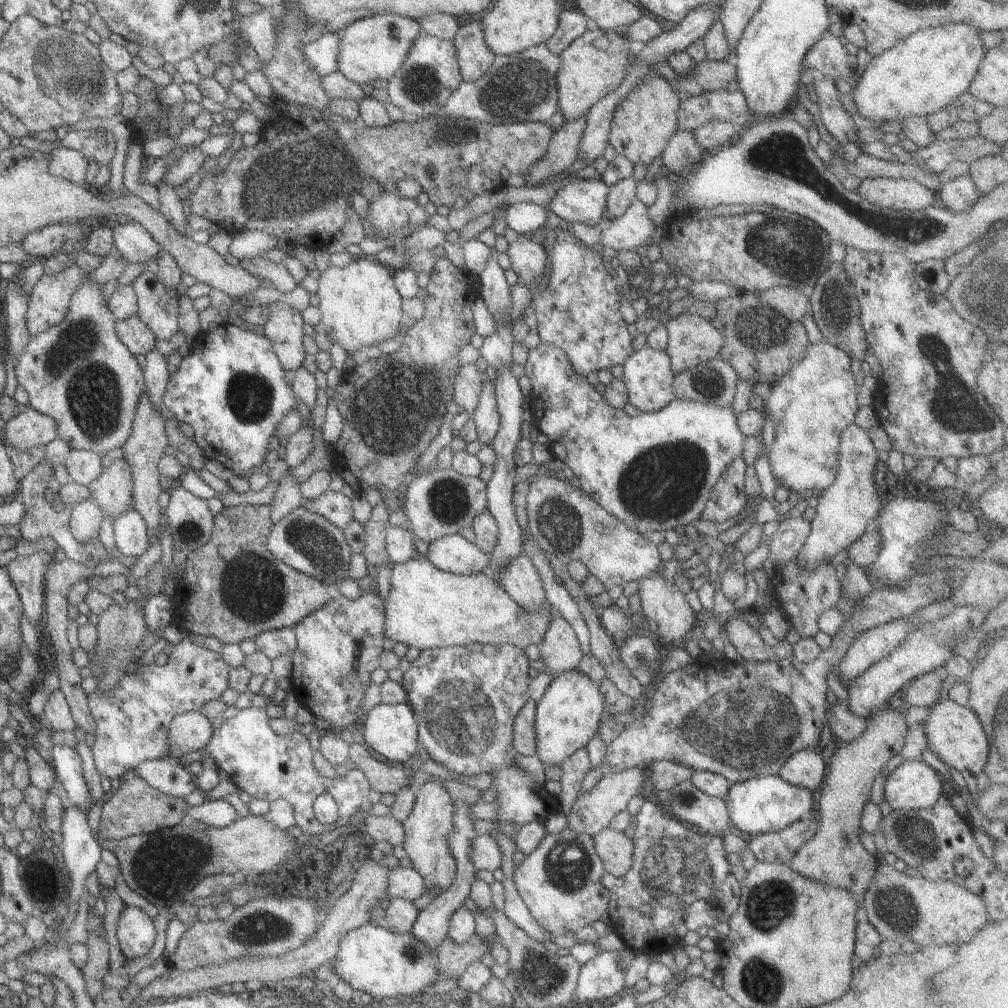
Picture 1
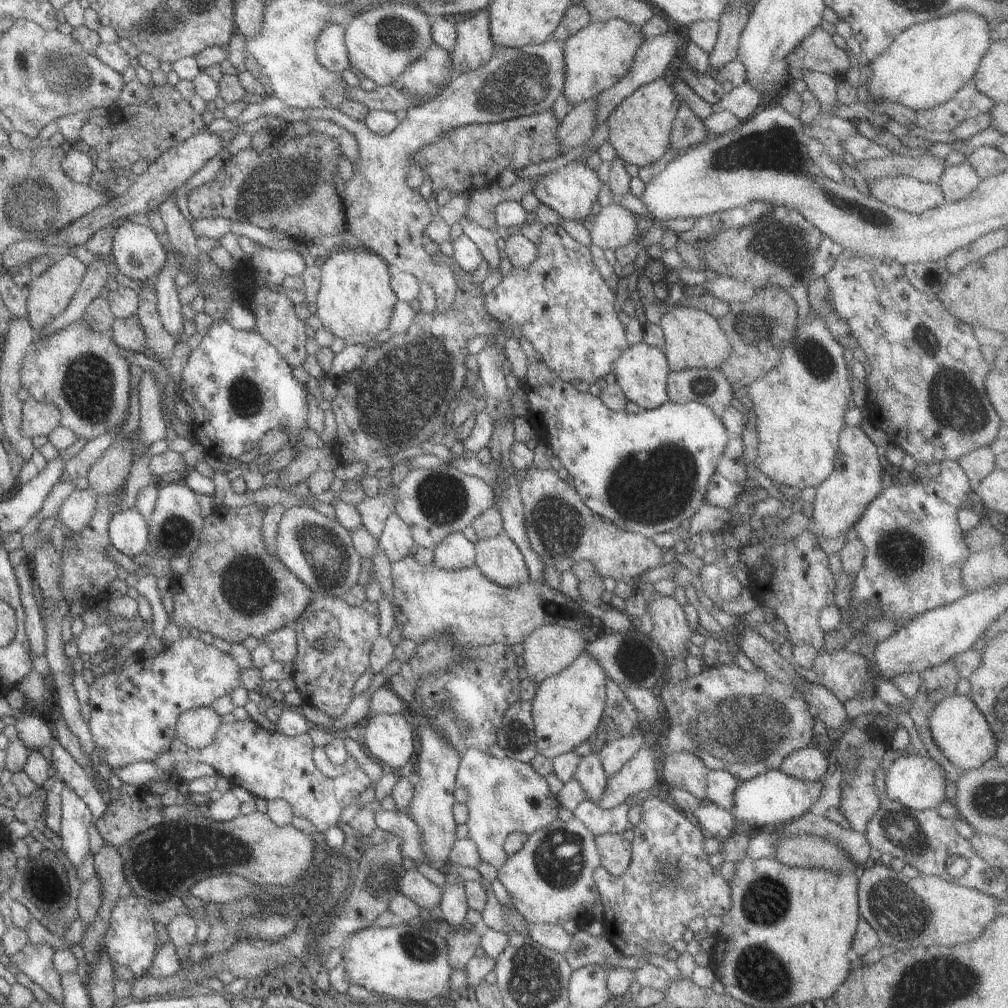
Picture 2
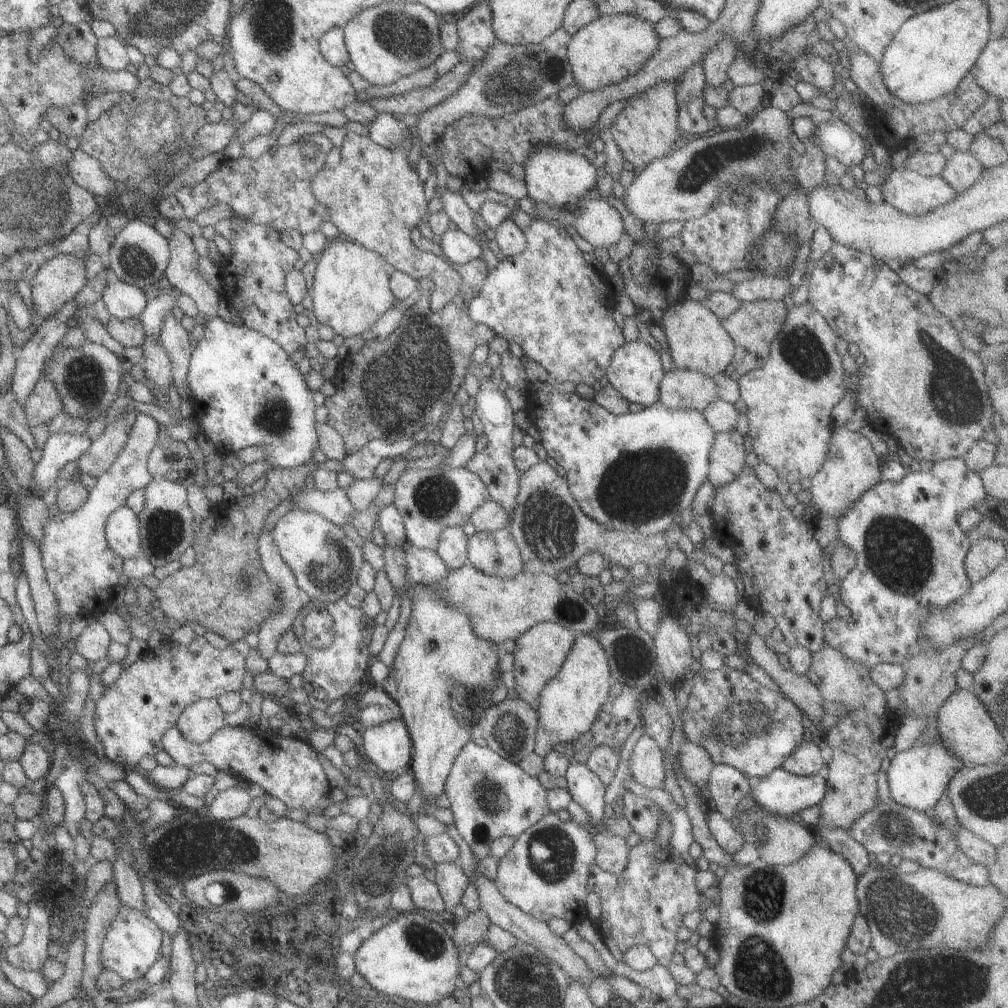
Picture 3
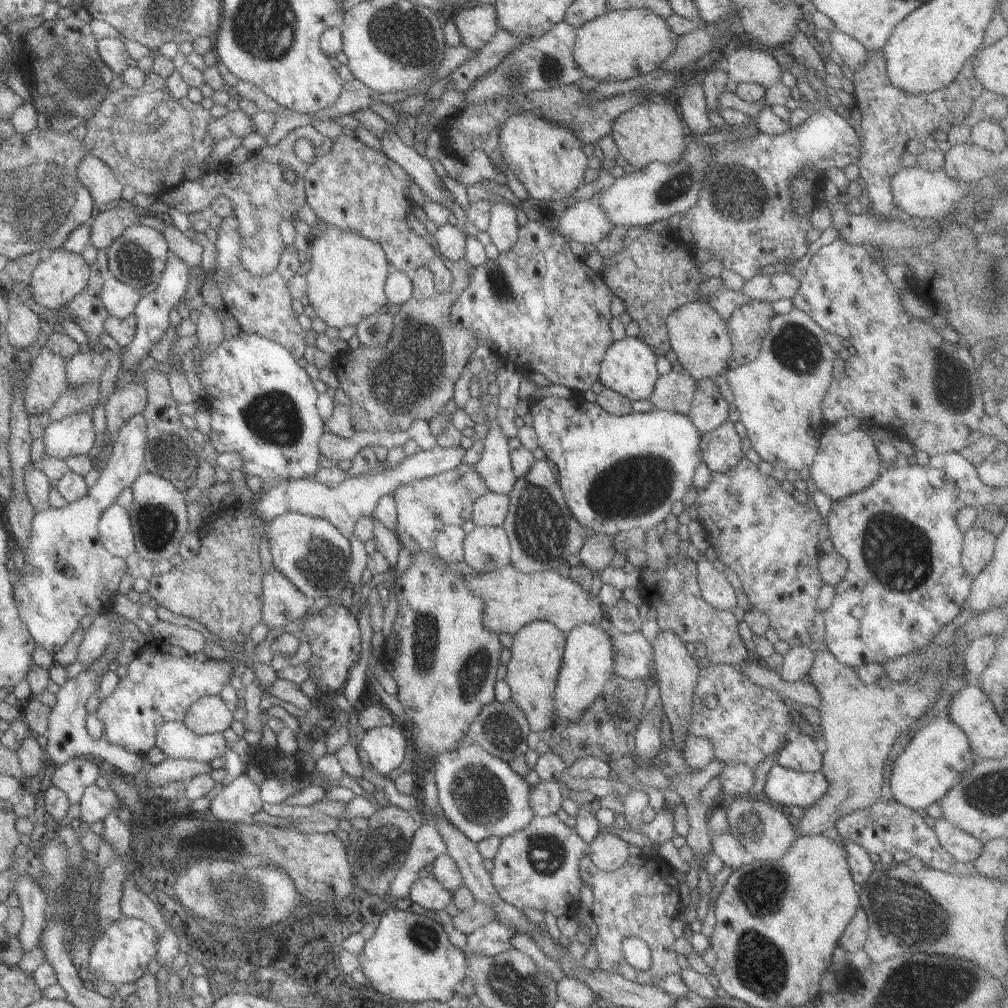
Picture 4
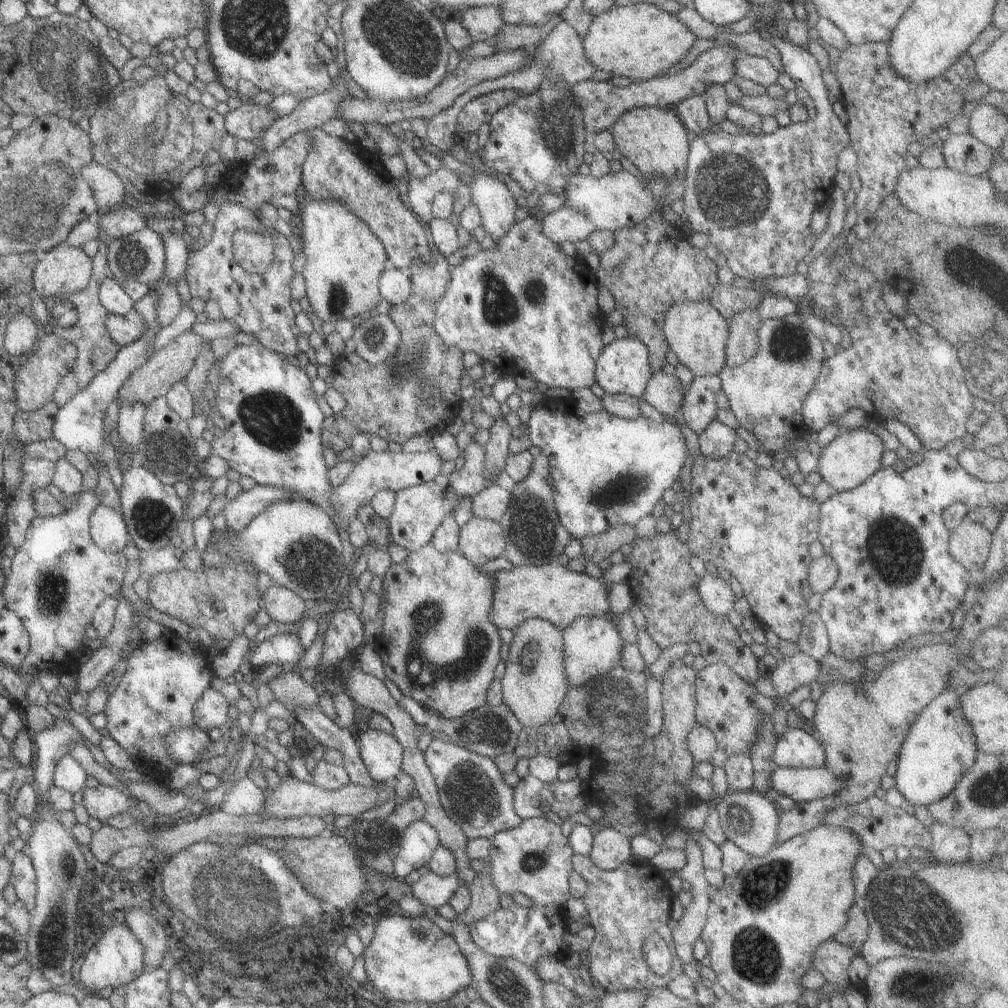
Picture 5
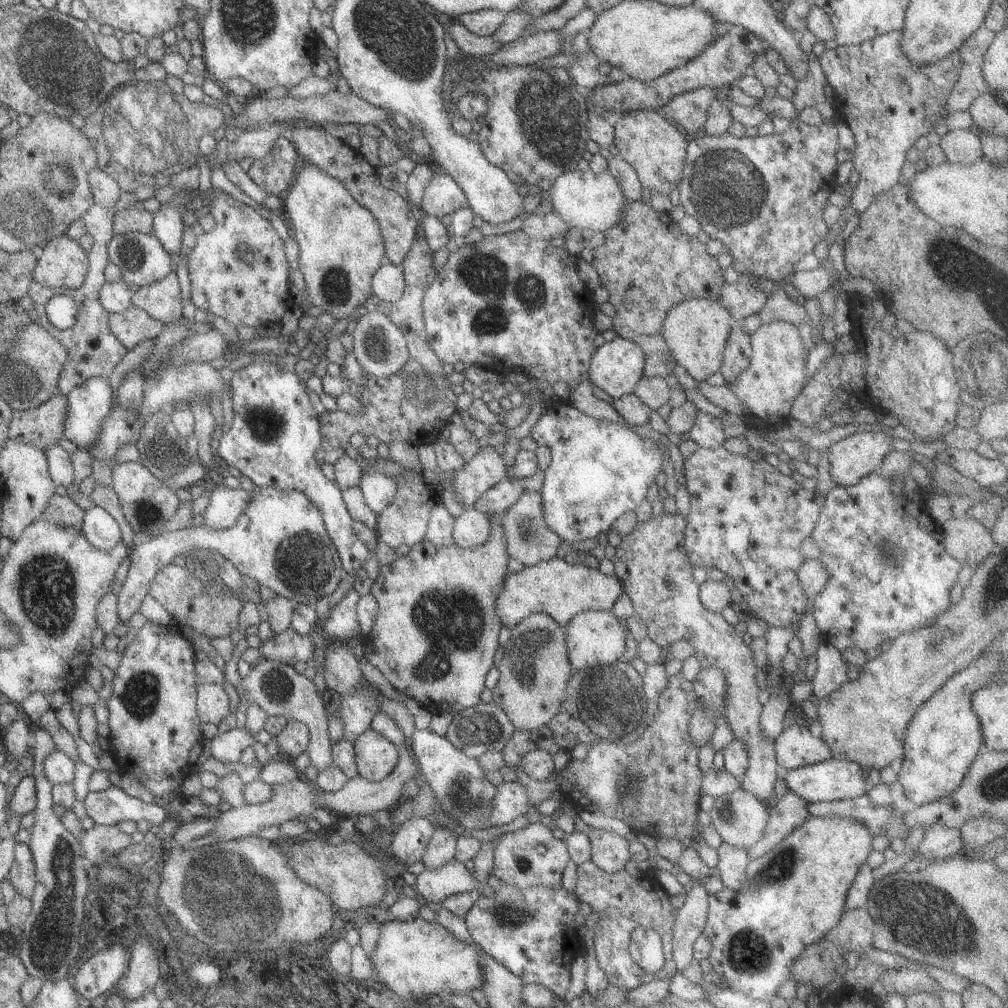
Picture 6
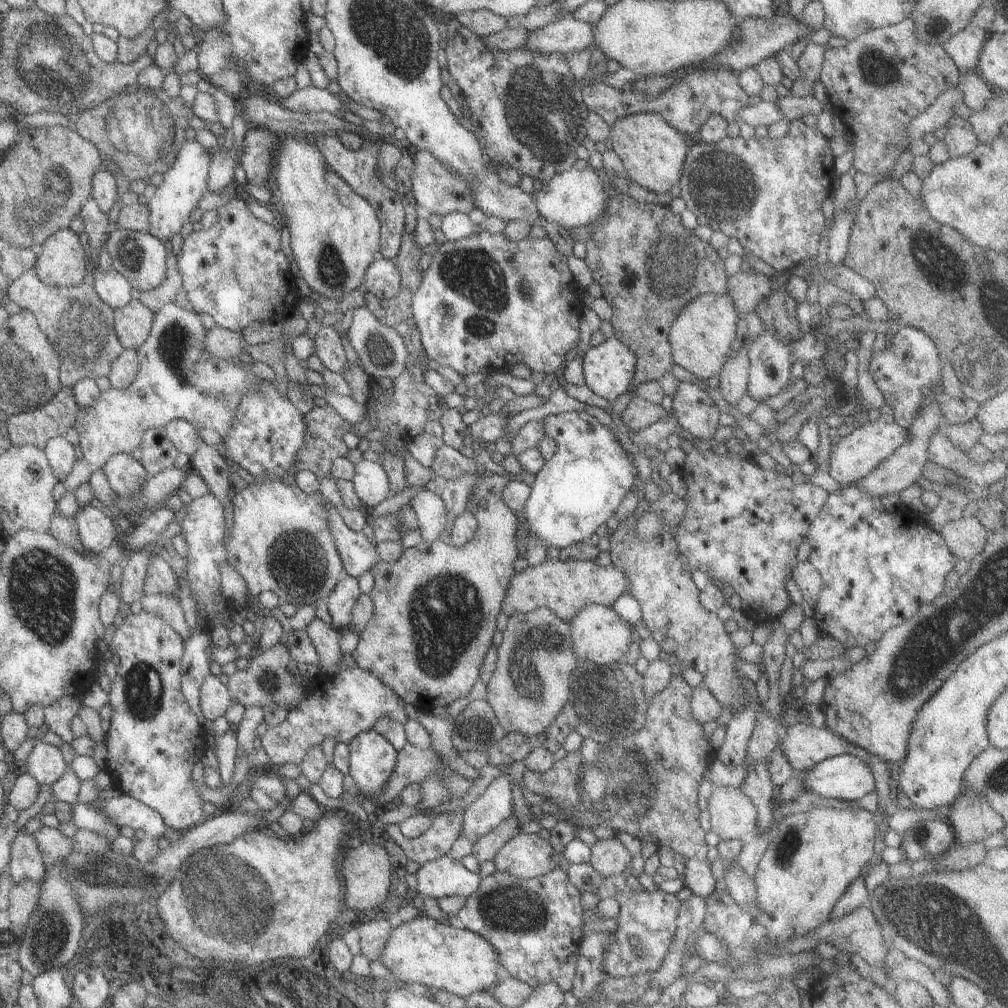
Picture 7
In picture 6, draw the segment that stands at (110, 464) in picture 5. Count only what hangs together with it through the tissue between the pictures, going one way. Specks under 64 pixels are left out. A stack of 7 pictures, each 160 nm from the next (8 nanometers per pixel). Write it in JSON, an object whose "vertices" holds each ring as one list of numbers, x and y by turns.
{"vertices":[[91,377,66,395,63,435,77,449,87,449,99,436,99,424,113,402,106,378]]}

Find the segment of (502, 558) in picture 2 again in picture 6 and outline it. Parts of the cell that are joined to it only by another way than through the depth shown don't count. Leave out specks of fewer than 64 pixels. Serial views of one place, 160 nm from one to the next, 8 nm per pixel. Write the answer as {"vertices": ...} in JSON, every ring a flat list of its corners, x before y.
{"vertices":[[465,506,460,516,452,522,452,542,461,548,482,545,490,538,489,518,473,506]]}

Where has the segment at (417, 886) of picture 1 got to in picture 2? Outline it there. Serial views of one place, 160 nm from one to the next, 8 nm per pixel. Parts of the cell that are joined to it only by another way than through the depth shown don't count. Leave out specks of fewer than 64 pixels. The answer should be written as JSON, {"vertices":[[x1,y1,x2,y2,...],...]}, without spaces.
{"vertices":[[415,869,406,870,397,881,397,890,420,909,430,909,440,902,441,888,431,883]]}

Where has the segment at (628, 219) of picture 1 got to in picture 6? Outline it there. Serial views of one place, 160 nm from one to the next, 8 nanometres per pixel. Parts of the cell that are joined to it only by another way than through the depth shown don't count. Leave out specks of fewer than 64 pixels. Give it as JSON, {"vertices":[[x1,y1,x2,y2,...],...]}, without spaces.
{"vertices":[[535,211,526,214,519,229,532,239,545,239,547,241,557,236,563,237,569,228,571,227,566,225,565,221,561,220,555,212,549,211,540,215,539,212]]}

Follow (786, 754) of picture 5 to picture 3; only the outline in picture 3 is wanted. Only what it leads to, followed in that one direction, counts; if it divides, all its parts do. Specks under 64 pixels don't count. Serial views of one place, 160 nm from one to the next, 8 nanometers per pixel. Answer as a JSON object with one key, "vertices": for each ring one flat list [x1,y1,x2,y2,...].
{"vertices":[[802,740,789,756,781,763,781,768,794,775,815,775,823,766,819,748,811,741]]}

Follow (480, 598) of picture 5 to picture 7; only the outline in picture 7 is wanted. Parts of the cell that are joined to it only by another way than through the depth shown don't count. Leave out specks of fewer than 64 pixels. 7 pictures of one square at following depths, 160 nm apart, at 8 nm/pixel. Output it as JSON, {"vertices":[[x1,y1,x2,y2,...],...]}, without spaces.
{"vertices":[[482,471,471,490,471,500,467,500,467,508,465,511,470,511,476,520,475,533,465,544,459,547,439,545,435,542,420,541,419,544,404,549,401,556,395,560,395,562,386,563,378,560,368,570,371,572,374,578,373,588,369,591,369,598,373,605,373,612,371,618,367,621,367,624,361,628,358,633,358,641,355,648,350,652,352,659,357,667,365,672,370,672,373,676,376,676,387,688,390,688,405,702,411,704,415,709,427,711,433,709,436,706,447,707,453,700,459,697,464,697,468,694,471,686,475,684,475,681,479,679,479,666,481,666,481,660,487,652,487,648,491,645,491,636,495,632,495,617,499,614,501,608,501,601,505,596,505,591,508,587,509,579,516,573,513,570,513,561,517,558,517,547,515,541,515,532,517,522,517,516,505,506,505,502,501,500,501,490,505,487,505,484,511,480,507,476,507,471,504,471,501,475]]}

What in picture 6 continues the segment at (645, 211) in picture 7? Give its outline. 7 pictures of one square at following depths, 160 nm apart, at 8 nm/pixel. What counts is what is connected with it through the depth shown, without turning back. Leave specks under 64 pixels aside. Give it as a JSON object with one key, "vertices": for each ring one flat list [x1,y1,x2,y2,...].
{"vertices":[[627,201,624,205,624,211,622,212,622,218,619,219,617,224,614,224,613,227,608,228,604,234,604,241,601,246,595,247,592,250,592,260,590,265,593,267,593,270,597,272,599,277,599,282,605,287,605,290,608,290,608,301,611,303,615,311,615,316,612,318,613,330,617,333,617,337,621,337,630,341,633,341,639,348,643,351,644,354,644,367,642,370,643,377,663,377,670,379,671,370,676,365,675,359,671,356,667,345,662,337,662,320,664,319,666,310,671,308,674,304,677,304,683,299,688,299,689,297,703,297,704,299,709,299,715,301,721,290,721,286,725,284,724,278,722,277,723,270,717,265,716,257,710,256,707,251,705,251,705,246,701,243,697,237,684,235,677,226,677,223,669,218,668,213,658,213,654,212,651,207,642,201]]}

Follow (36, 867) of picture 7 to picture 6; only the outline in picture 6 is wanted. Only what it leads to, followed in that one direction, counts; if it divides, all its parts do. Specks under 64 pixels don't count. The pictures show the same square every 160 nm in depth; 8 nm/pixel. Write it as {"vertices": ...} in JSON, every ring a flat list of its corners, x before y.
{"vertices":[[15,844,14,858,6,879,11,883,17,895,30,900,35,877,32,857,26,844]]}

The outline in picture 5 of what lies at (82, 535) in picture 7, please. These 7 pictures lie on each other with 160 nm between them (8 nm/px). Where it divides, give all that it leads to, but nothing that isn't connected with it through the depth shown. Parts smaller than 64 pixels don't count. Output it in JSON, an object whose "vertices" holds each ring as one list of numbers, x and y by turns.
{"vertices":[[97,505,88,518,90,539,101,550,119,553,130,543,130,538,120,511,105,505]]}

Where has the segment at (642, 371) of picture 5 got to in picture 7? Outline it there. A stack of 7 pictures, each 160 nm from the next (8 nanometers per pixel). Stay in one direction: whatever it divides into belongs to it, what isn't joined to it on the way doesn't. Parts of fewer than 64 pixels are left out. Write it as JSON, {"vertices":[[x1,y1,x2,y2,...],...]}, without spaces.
{"vertices":[[614,337,584,348,581,370,584,385,606,401,614,401,629,389,635,356]]}

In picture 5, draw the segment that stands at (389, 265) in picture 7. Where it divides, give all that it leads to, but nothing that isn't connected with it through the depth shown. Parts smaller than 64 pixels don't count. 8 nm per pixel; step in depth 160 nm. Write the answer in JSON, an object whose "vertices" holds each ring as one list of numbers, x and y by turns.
{"vertices":[[408,267,383,269,376,282,380,297,390,305,403,302,410,293,409,275]]}

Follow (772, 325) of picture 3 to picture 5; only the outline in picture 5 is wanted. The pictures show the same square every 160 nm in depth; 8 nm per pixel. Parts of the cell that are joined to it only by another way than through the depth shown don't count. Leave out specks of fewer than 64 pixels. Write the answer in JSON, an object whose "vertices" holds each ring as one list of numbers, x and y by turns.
{"vertices":[[743,309,731,315,727,320,728,337,725,343,725,366,736,367,757,350,756,330,760,316,755,309]]}

